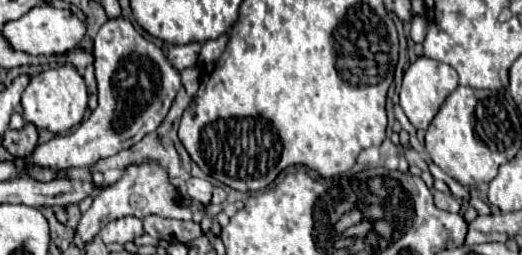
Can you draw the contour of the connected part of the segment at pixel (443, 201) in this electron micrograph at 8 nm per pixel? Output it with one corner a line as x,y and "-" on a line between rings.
433,190
433,196
435,196
435,206
437,206
437,208
447,210
447,212
459,212
459,202
457,202
451,194

